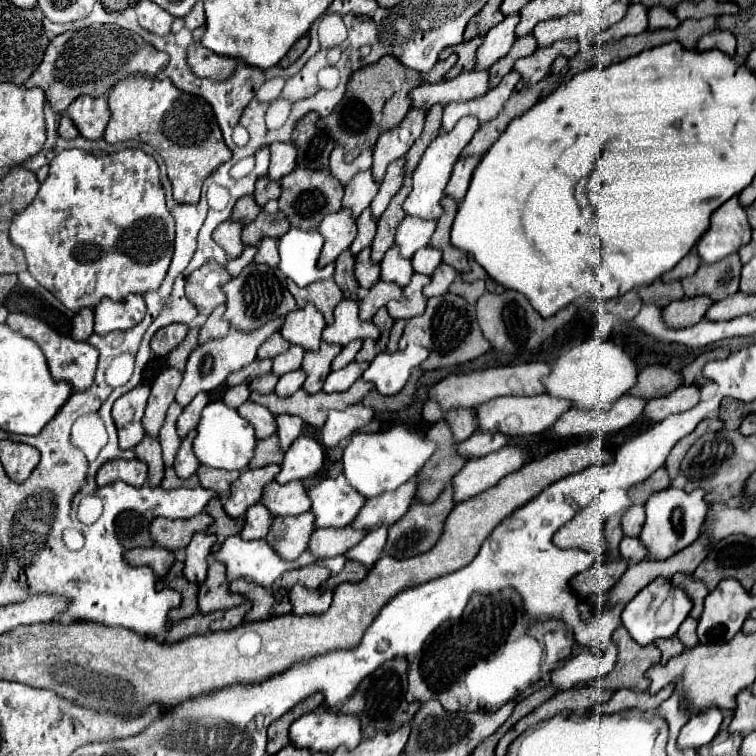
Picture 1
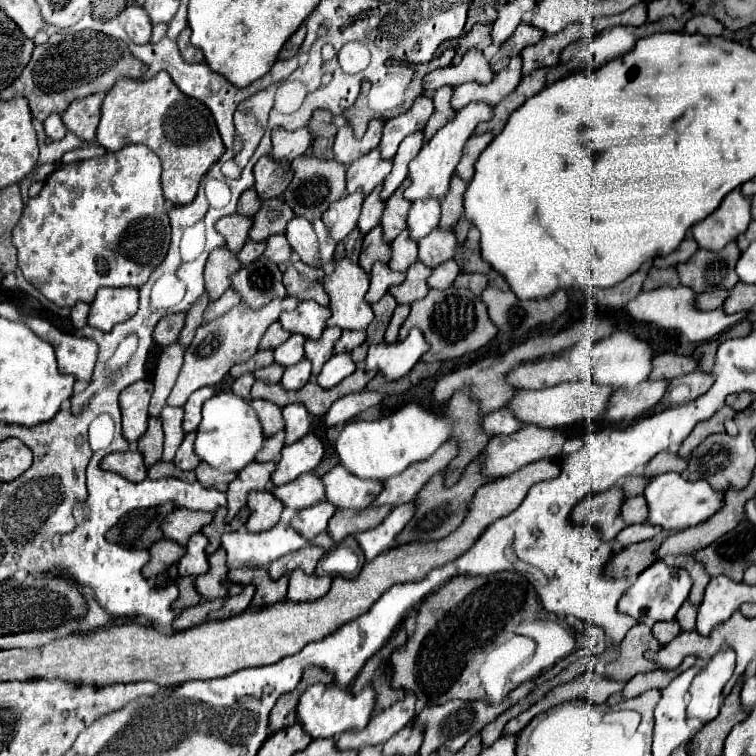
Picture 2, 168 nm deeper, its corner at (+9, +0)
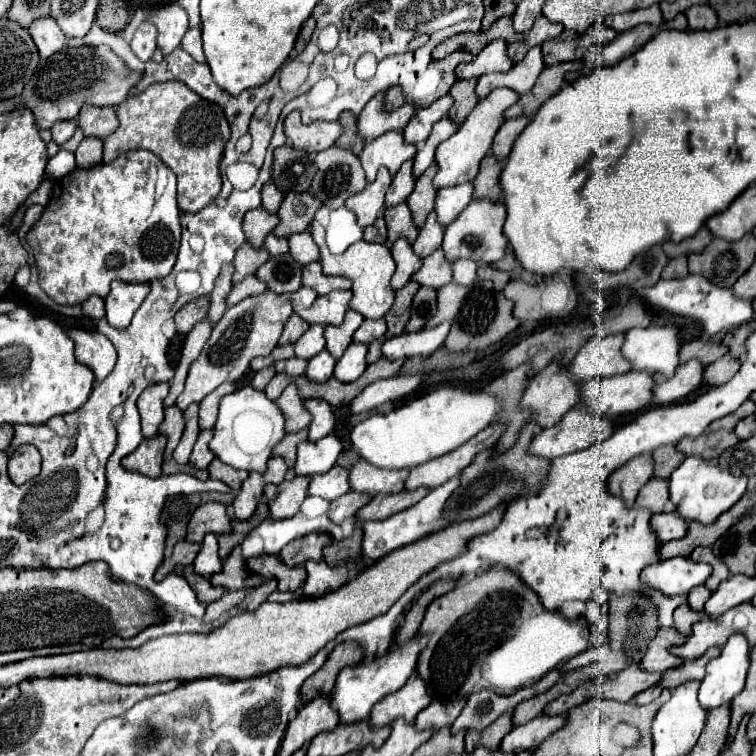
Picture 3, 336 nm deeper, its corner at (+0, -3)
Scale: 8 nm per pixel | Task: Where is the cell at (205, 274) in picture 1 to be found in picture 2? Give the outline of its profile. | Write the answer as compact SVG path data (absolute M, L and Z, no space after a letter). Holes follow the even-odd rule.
M217 248L209 254L205 264L205 292L209 292L209 300L217 300L229 286L229 276L241 268L235 254L227 248Z

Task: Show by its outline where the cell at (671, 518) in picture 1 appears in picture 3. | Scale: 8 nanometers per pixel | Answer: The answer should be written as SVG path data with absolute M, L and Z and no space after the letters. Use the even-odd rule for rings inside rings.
M686 457L684 463L670 475L670 499L676 503L678 513L686 521L700 521L704 525L716 523L716 519L736 505L746 493L748 477L734 477L730 471L718 467L716 461L706 461L702 457Z

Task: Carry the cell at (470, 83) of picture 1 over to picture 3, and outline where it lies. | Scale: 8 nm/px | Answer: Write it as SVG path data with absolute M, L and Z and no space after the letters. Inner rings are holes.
M502 39L488 43L470 63L458 67L458 79L472 79L486 73L504 73L512 67L512 59L508 57L508 43Z

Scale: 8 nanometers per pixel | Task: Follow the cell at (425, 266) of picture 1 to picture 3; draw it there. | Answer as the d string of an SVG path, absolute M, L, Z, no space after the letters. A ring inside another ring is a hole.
M476 199L472 201L458 217L446 227L442 249L446 253L446 259L472 259L476 263L496 263L504 257L510 241L506 241L506 235L502 235L502 223L506 221L506 205L494 203L490 199Z

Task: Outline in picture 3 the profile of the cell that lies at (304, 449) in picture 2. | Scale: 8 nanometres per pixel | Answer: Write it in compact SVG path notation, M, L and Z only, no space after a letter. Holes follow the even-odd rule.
M326 435L322 441L304 441L298 445L298 461L294 467L296 475L316 475L326 473L334 467L338 455L342 451L342 443L336 435Z

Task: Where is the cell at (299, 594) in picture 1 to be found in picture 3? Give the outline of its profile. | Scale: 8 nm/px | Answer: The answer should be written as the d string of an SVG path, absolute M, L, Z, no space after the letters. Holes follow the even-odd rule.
M324 559L306 561L306 571L308 571L308 579L302 585L302 593L306 597L322 597L326 593L332 593L350 579L350 571L346 565L332 567Z

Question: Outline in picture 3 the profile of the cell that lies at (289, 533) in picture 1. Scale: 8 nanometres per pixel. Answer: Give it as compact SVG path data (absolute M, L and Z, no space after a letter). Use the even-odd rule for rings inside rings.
M350 491L338 499L334 499L330 503L330 509L328 509L328 515L334 523L342 523L346 521L348 517L354 517L358 513L358 509L362 509L368 501L372 499L372 495L362 495L362 493L356 493L356 491Z

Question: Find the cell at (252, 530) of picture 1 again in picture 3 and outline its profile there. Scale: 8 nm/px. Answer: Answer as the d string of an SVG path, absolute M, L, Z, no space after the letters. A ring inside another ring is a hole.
M304 475L284 479L280 485L268 485L264 489L264 495L270 505L270 515L274 519L294 517L302 501L308 497L308 485L310 485L310 477Z

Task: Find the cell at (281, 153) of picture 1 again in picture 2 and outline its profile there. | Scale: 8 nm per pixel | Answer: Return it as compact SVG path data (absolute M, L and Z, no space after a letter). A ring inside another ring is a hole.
M277 128L271 132L273 140L273 160L295 160L297 156L303 156L311 144L311 134L307 128L299 128L295 132L287 132L283 128Z

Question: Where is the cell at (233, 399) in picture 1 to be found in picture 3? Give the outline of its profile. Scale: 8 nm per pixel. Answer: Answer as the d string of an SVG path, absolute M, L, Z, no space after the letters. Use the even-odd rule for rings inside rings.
M266 367L266 369L262 369L262 371L258 371L256 375L254 375L254 379L252 379L252 387L256 387L256 389L264 389L266 385L268 385L268 381L272 379L276 375L276 371L274 371L274 367Z

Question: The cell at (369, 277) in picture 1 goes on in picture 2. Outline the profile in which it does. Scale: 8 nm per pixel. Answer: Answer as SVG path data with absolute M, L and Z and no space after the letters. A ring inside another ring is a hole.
M375 226L369 234L365 234L363 238L363 246L361 246L361 254L359 254L359 264L365 272L371 270L371 266L375 262L387 262L391 256L389 252L389 244L383 242L381 236L381 226Z

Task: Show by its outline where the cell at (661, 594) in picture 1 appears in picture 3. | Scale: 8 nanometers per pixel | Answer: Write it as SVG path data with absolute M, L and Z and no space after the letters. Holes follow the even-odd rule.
M672 557L644 567L642 579L666 595L678 595L702 585L710 571L712 567L708 563L694 563L688 557Z

